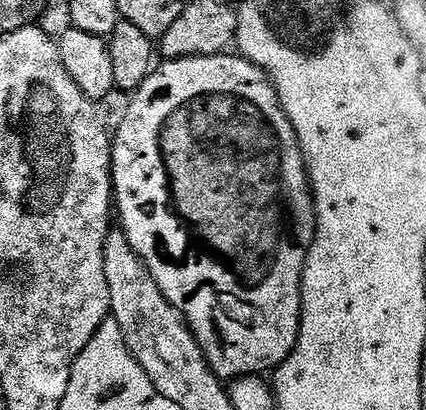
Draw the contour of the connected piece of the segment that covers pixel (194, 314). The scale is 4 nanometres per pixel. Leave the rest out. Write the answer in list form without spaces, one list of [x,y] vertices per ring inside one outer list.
[[[221,54],[219,56],[184,56],[181,60],[164,60],[160,65],[153,67],[152,73],[142,82],[142,86],[136,89],[132,100],[128,104],[128,109],[124,112],[124,117],[120,120],[120,129],[115,129],[112,138],[112,187],[114,189],[114,208],[118,213],[118,222],[120,220],[122,230],[130,242],[130,246],[138,255],[140,260],[150,270],[154,282],[158,282],[158,290],[174,305],[177,310],[183,314],[188,322],[188,329],[194,334],[202,354],[208,360],[214,375],[219,376],[221,381],[231,382],[238,380],[242,376],[260,376],[261,374],[271,373],[280,367],[280,363],[294,350],[298,342],[300,333],[300,283],[304,277],[304,263],[308,257],[310,246],[314,242],[316,233],[316,202],[312,199],[312,190],[308,179],[308,169],[304,166],[304,155],[300,149],[300,143],[296,137],[294,126],[290,118],[285,114],[283,106],[280,104],[280,98],[276,93],[276,88],[271,80],[268,79],[268,73],[260,68],[259,65],[253,64],[251,60],[245,59],[239,54]]]

